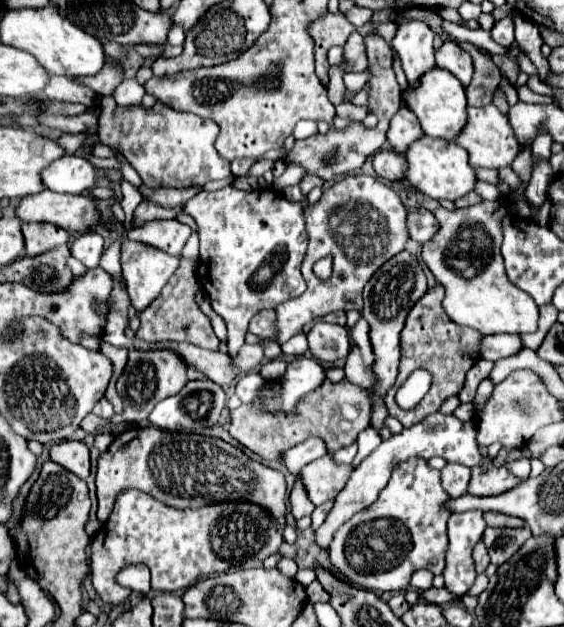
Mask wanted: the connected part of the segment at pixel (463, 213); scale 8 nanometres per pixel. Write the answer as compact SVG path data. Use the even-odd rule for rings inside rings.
M484 201L466 209L436 209L440 223L438 237L424 245L422 257L436 281L446 287L444 311L458 323L472 327L484 335L494 333L534 333L538 329L538 305L530 295L510 283L500 255L502 227L500 221L508 213L506 201Z

